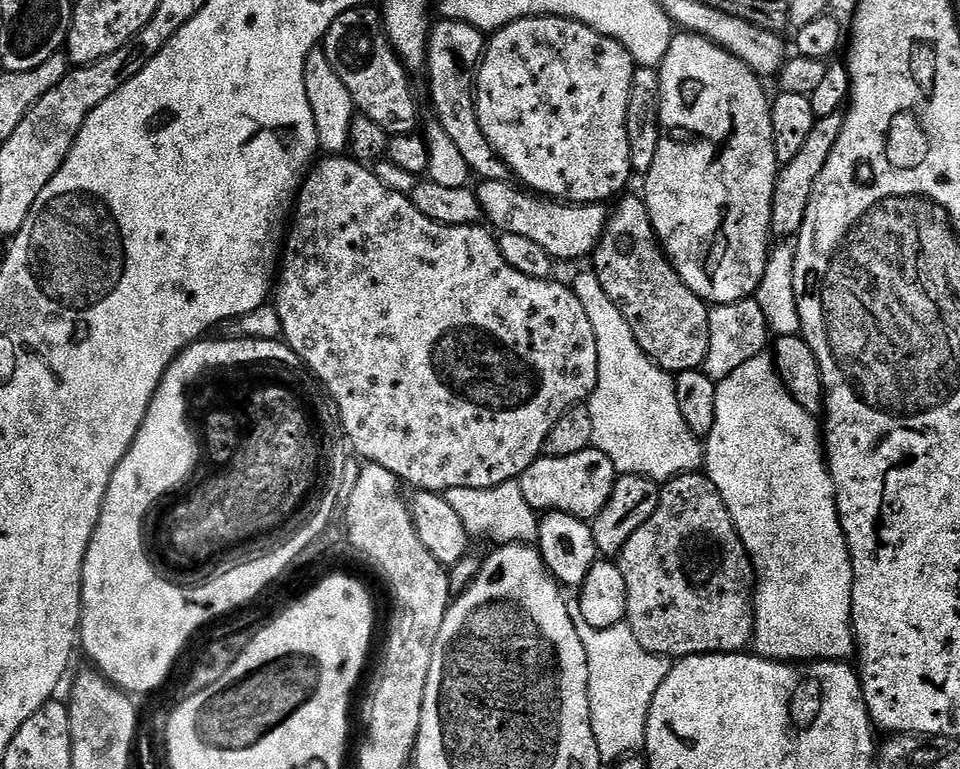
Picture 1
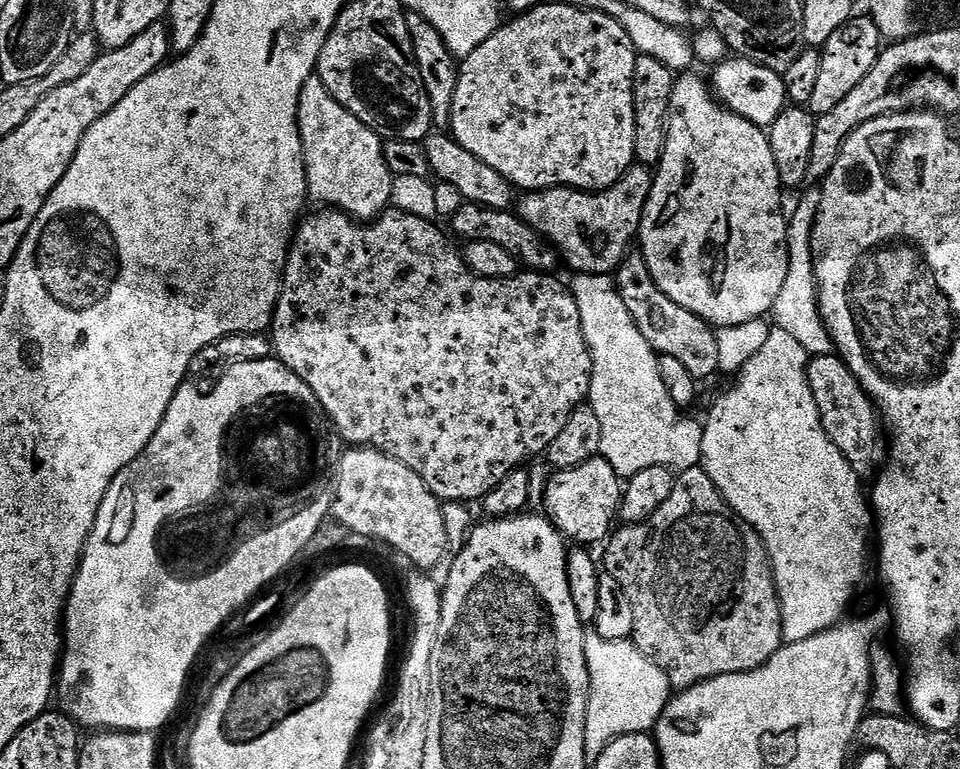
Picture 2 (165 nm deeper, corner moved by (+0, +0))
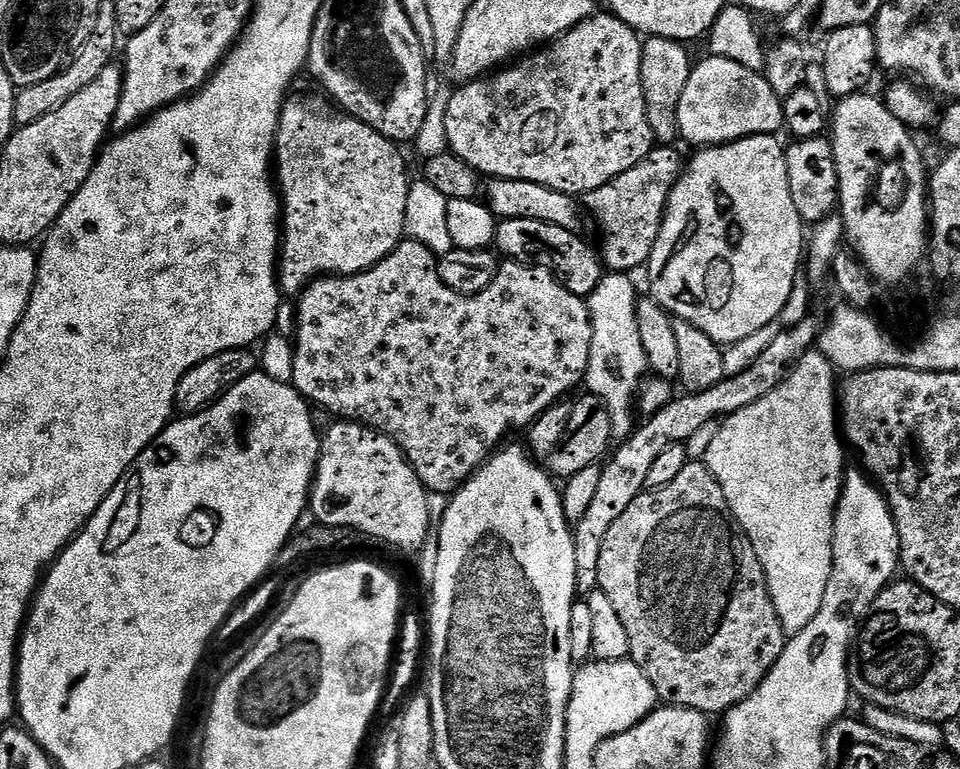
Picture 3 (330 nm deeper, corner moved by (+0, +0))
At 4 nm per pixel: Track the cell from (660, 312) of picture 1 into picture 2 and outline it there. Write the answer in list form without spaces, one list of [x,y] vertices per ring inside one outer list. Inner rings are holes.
[[[643,255],[625,256],[614,273],[614,279],[622,302],[626,302],[626,310],[630,310],[638,330],[642,330],[642,338],[650,342],[657,354],[678,358],[697,381],[704,382],[707,376],[717,375],[718,342],[713,325],[664,294],[652,277],[650,266],[644,261]]]

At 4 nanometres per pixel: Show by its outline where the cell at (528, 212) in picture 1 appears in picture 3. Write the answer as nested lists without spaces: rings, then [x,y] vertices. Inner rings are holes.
[[[654,146],[650,150],[650,154],[646,158],[642,158],[642,162],[638,162],[638,166],[634,166],[630,170],[626,170],[626,174],[618,174],[618,178],[614,178],[610,184],[606,186],[602,186],[598,190],[594,190],[593,192],[585,192],[582,197],[583,207],[586,209],[588,207],[588,212],[590,215],[596,219],[596,224],[600,227],[600,232],[604,235],[604,241],[601,244],[598,244],[598,251],[604,261],[605,269],[611,270],[613,272],[622,272],[625,274],[635,273],[635,268],[643,269],[645,265],[647,265],[648,259],[650,258],[650,254],[652,253],[652,247],[654,246],[654,242],[658,238],[658,234],[660,233],[660,224],[664,220],[664,210],[668,204],[668,198],[672,193],[672,187],[676,185],[676,179],[680,176],[682,171],[682,159],[680,160],[680,156],[676,153],[677,149],[672,146]]]

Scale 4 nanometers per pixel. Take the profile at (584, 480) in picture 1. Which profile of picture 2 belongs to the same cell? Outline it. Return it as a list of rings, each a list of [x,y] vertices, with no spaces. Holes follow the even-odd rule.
[[[599,455],[578,467],[555,471],[544,487],[545,515],[556,525],[561,535],[580,543],[580,546],[603,543],[617,519],[623,496],[622,480],[610,462]]]

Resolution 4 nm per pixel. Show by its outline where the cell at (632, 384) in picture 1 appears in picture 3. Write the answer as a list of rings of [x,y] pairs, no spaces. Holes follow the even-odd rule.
[[[609,271],[586,298],[592,319],[592,341],[588,371],[584,373],[583,383],[588,384],[587,391],[606,406],[610,414],[612,439],[616,442],[627,440],[634,431],[632,399],[636,396],[640,379],[648,372],[646,350],[642,350],[642,337],[638,335],[638,291],[632,285],[632,279],[631,275]]]

